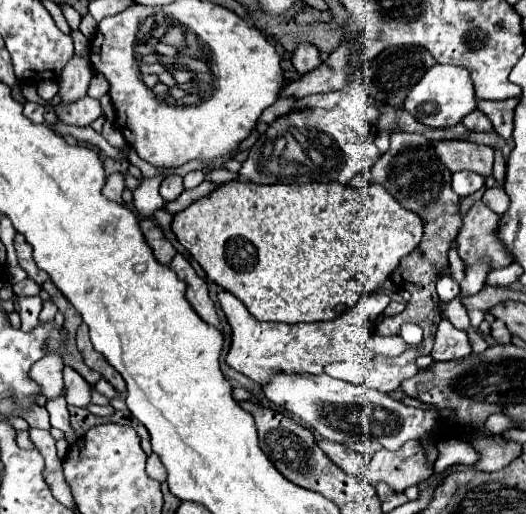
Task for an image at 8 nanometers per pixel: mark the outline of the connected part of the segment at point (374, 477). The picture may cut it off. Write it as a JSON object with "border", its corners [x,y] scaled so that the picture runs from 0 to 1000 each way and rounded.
{"border":[[[774,858],[759,877],[724,874],[705,889],[690,928],[702,940],[736,940],[751,955],[770,955],[781,944],[797,944],[823,924],[823,909],[812,905],[812,881],[800,858]]]}

